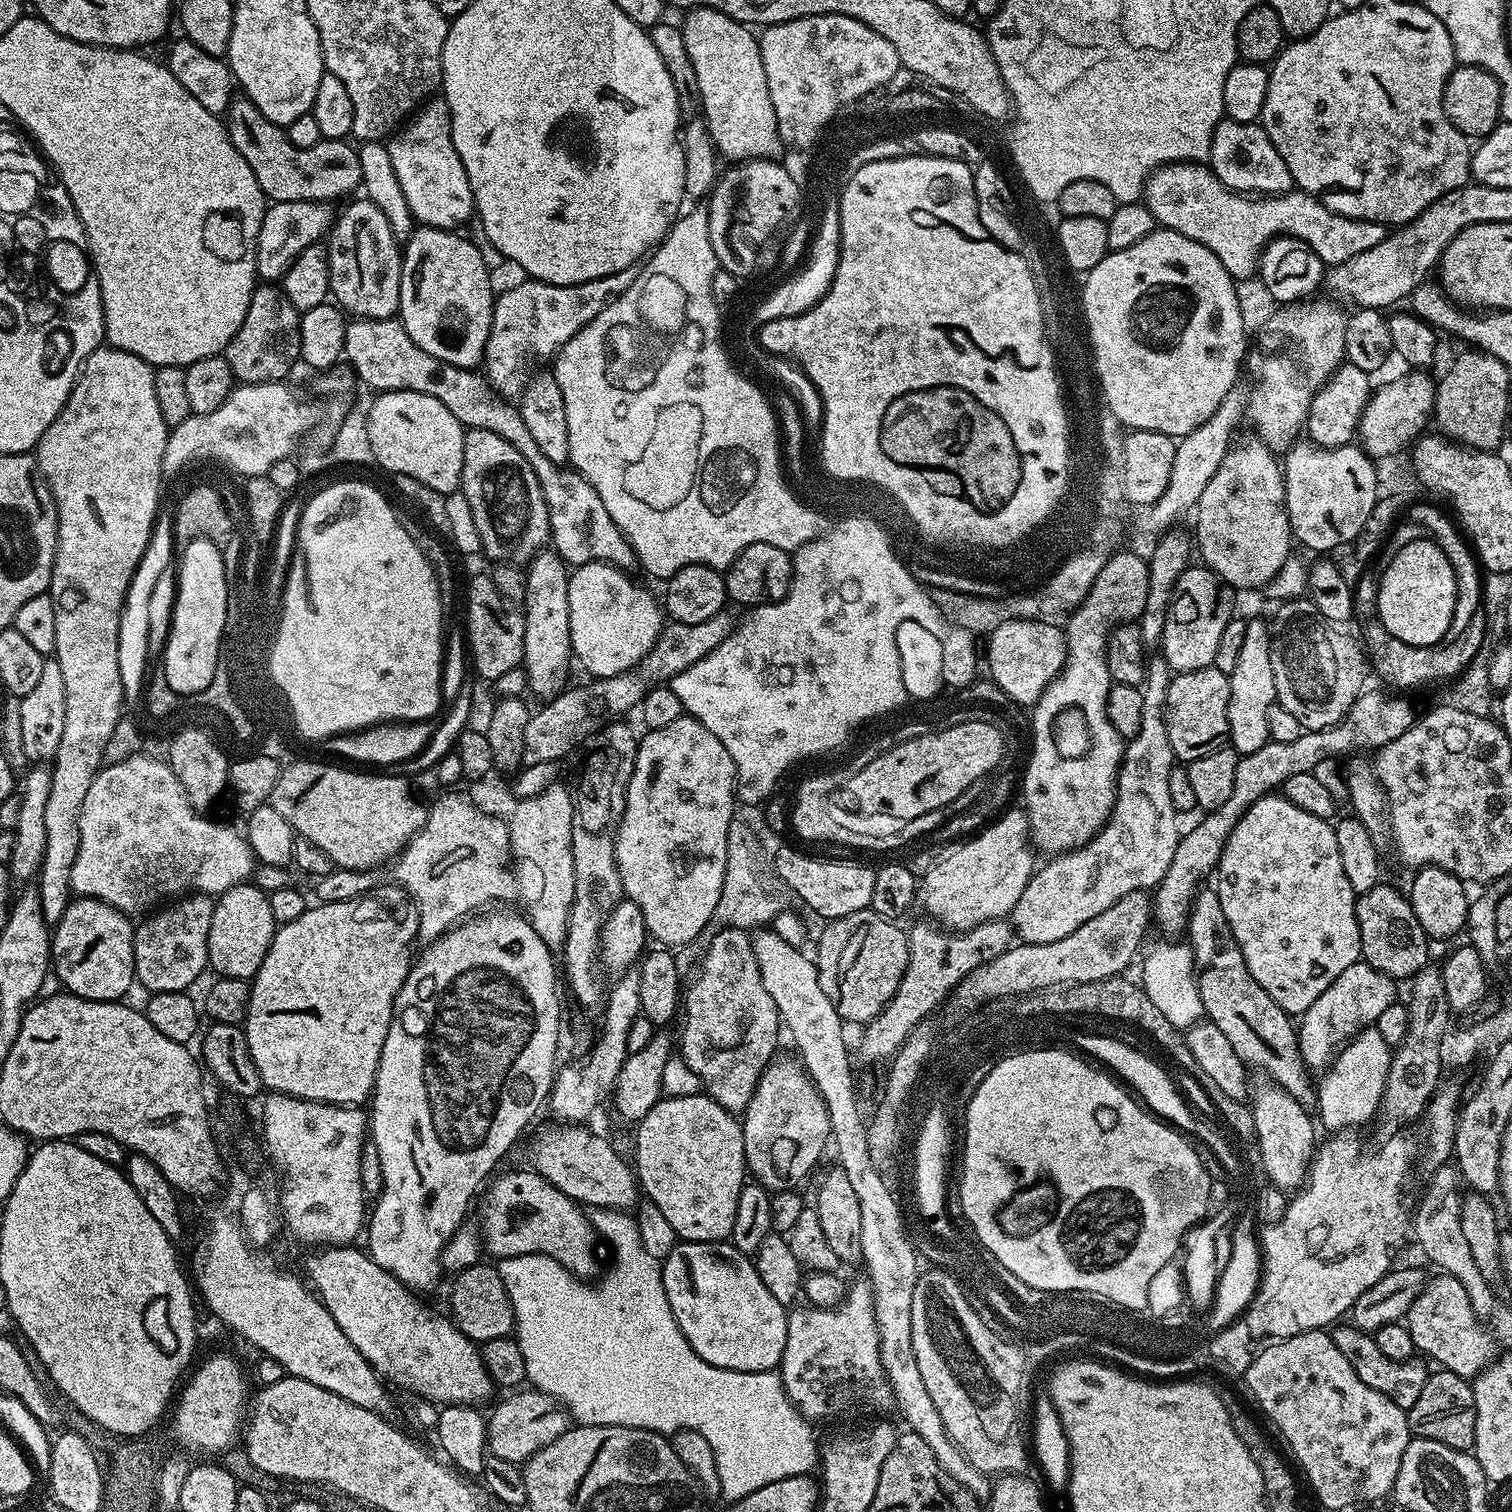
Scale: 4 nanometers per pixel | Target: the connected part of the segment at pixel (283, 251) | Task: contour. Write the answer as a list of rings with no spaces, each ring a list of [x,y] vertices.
[[[284,202],[271,203],[264,212],[256,239],[256,273],[264,282],[278,282],[296,260],[298,254],[310,244],[317,243],[331,227],[334,211],[329,203]]]

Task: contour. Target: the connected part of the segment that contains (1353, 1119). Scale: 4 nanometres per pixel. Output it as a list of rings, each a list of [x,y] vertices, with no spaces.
[[[1373,1026],[1365,1028],[1360,1035],[1349,1040],[1343,1048],[1335,1053],[1330,1067],[1323,1073],[1324,1081],[1318,1084],[1318,1104],[1320,1100],[1319,1123],[1335,1134],[1345,1130],[1356,1130],[1380,1109],[1383,1088],[1386,1086],[1386,1076],[1390,1070],[1393,1049],[1378,1034]]]

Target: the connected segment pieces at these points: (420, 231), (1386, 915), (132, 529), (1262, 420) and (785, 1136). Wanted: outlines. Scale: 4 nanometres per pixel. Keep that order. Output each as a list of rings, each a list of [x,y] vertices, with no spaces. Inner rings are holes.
[[[417,227],[402,248],[402,282],[400,283],[400,310],[398,319],[406,334],[434,358],[450,362],[459,368],[475,369],[481,363],[484,347],[492,325],[494,291],[490,271],[482,256],[468,241],[467,235],[447,228]]]
[[[1387,882],[1376,884],[1374,890],[1359,893],[1356,897],[1356,921],[1363,963],[1382,970],[1397,982],[1415,978],[1423,968],[1429,967],[1430,941],[1418,918],[1414,918],[1411,899],[1405,893],[1403,896]]]
[[[111,346],[95,348],[82,361],[80,375],[72,386],[66,406],[58,418],[50,422],[46,434],[42,434],[34,449],[36,465],[48,481],[48,489],[56,503],[58,539],[50,595],[58,629],[54,659],[58,666],[62,666],[62,682],[66,686],[66,722],[62,722],[62,739],[50,764],[52,782],[50,798],[46,798],[46,850],[38,873],[40,909],[49,926],[59,922],[73,899],[72,867],[74,858],[78,858],[78,818],[82,802],[86,802],[86,794],[100,773],[103,751],[122,719],[123,712],[120,711],[126,708],[118,670],[119,619],[122,618],[127,588],[156,523],[162,491],[158,466],[166,454],[170,431],[158,406],[155,381],[153,365],[142,358]]]
[[[1297,302],[1294,304],[1286,304],[1277,307],[1277,312],[1272,312],[1268,316],[1268,321],[1260,328],[1260,361],[1256,364],[1256,385],[1251,385],[1248,394],[1248,404],[1244,408],[1244,415],[1247,422],[1253,424],[1256,427],[1255,435],[1259,438],[1263,444],[1267,444],[1273,452],[1280,454],[1285,451],[1286,443],[1284,439],[1287,438],[1288,432],[1292,435],[1292,438],[1297,437],[1301,430],[1305,427],[1308,419],[1308,411],[1310,410],[1310,402],[1314,398],[1314,394],[1325,384],[1329,378],[1332,377],[1334,370],[1340,367],[1341,364],[1345,363],[1346,357],[1344,354],[1344,347],[1346,346],[1346,326],[1348,325],[1348,316],[1346,315],[1345,309],[1341,307],[1339,303],[1327,302],[1328,304],[1312,304],[1313,302]]]
[[[783,1054],[773,1058],[756,1084],[750,1102],[742,1113],[744,1162],[751,1179],[769,1193],[790,1192],[812,1172],[824,1147],[829,1147],[832,1127],[822,1094],[808,1077],[799,1059]]]

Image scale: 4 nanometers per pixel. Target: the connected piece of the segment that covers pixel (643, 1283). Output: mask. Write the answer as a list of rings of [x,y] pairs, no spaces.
[[[611,1208],[595,1209],[591,1213],[590,1219],[592,1227],[596,1229],[597,1237],[601,1241],[608,1240],[609,1246],[612,1247],[612,1265],[609,1266],[608,1273],[604,1277],[601,1275],[595,1282],[575,1276],[554,1258],[542,1254],[509,1256],[499,1261],[498,1269],[502,1282],[505,1283],[506,1293],[513,1306],[514,1336],[522,1350],[522,1358],[526,1358],[527,1383],[534,1386],[538,1392],[544,1392],[563,1405],[569,1417],[577,1425],[630,1426],[661,1434],[681,1432],[685,1428],[702,1434],[702,1438],[706,1438],[706,1442],[710,1442],[710,1450],[714,1450],[714,1462],[718,1466],[718,1478],[722,1485],[723,1495],[725,1497],[728,1495],[727,1499],[732,1502],[746,1498],[746,1494],[754,1494],[754,1490],[762,1490],[762,1486],[770,1486],[770,1482],[782,1482],[782,1478],[809,1475],[813,1471],[812,1467],[815,1469],[818,1464],[818,1444],[816,1446],[816,1440],[812,1437],[813,1425],[805,1420],[804,1415],[790,1402],[779,1371],[735,1372],[729,1368],[719,1368],[702,1359],[692,1349],[690,1342],[686,1342],[686,1338],[674,1318],[674,1310],[670,1310],[670,1298],[666,1298],[666,1290],[662,1282],[664,1269],[661,1261],[655,1260],[646,1250],[646,1246],[642,1246],[642,1234],[638,1234],[635,1219],[627,1211]]]

